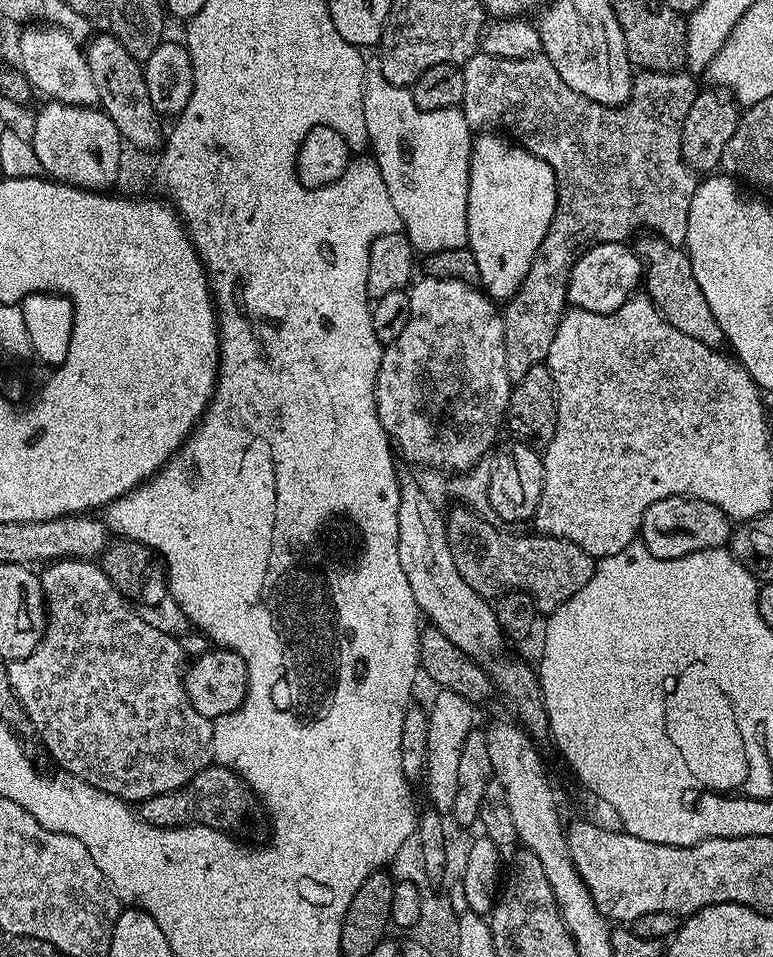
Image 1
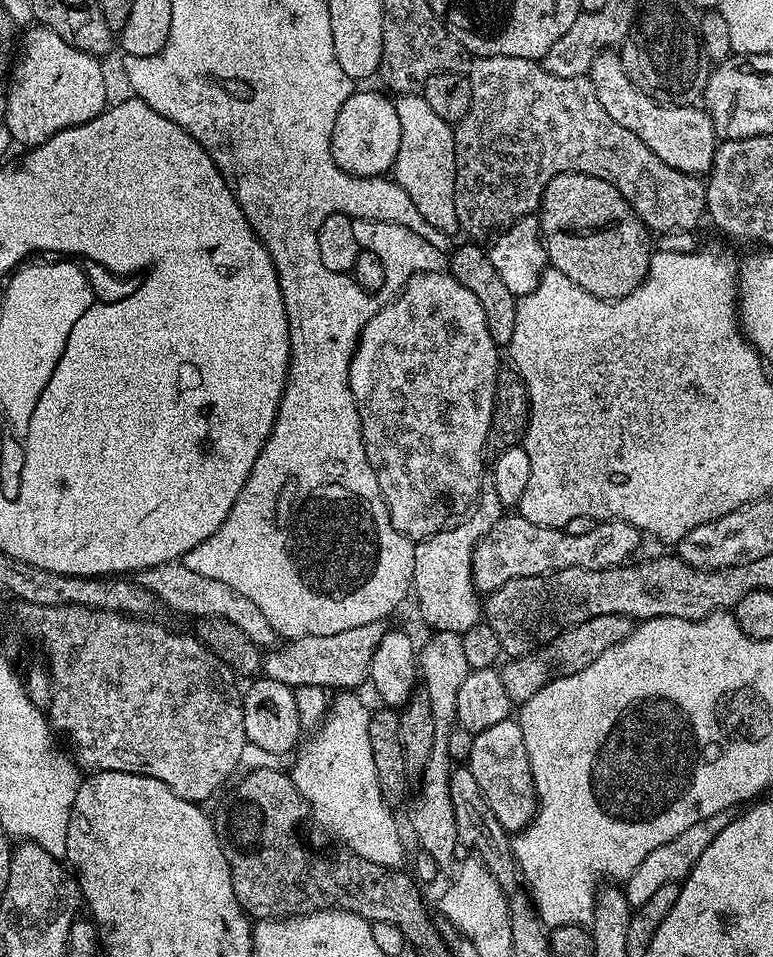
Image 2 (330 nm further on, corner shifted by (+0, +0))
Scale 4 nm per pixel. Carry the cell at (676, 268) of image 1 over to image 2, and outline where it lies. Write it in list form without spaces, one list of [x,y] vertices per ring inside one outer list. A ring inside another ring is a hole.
[[[581,172],[558,174],[546,186],[538,219],[544,246],[548,250],[549,265],[566,274],[566,278],[578,282],[582,290],[603,300],[620,300],[644,281],[650,259],[649,229],[644,227],[636,211],[628,205],[628,199],[610,182]]]

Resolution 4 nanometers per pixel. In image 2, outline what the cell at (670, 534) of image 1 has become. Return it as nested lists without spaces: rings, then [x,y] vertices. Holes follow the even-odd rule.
[[[518,514],[501,515],[500,520],[480,540],[472,559],[472,582],[480,594],[493,592],[514,578],[547,576],[549,572],[567,568],[603,570],[623,565],[624,560],[640,544],[642,533],[625,520],[602,520],[593,523],[589,532],[575,536],[564,528],[547,528],[526,522]]]

